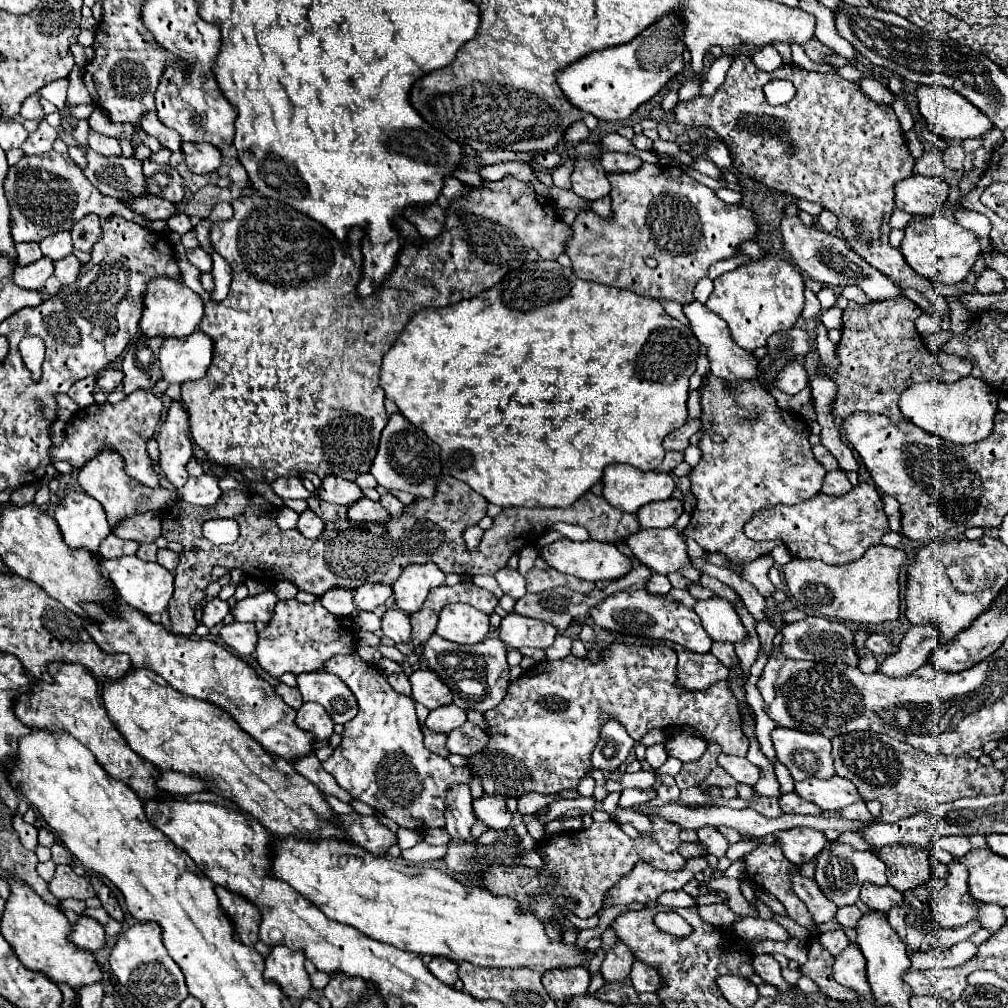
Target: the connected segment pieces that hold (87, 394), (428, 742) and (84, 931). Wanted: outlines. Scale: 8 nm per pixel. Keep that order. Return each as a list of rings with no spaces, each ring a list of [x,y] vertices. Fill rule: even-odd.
[[[89,375],[89,379],[81,379],[81,383],[75,383],[67,395],[79,405],[79,407],[89,407],[91,403],[95,403],[93,399],[93,389],[95,389],[95,377]]]
[[[423,727],[423,735],[425,735],[425,747],[427,747],[429,751],[433,751],[433,753],[437,753],[439,757],[445,757],[445,759],[451,755],[451,753],[447,751],[447,747],[445,747],[447,735],[433,733],[433,731],[429,731],[427,727]]]
[[[81,917],[79,923],[73,927],[69,939],[85,951],[99,951],[105,947],[105,929],[91,917]]]

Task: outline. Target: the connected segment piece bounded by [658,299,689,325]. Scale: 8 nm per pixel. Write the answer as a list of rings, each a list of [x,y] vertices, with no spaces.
[[[658,299],[661,305],[663,305],[663,309],[671,315],[671,317],[675,317],[675,319],[679,319],[681,323],[685,323],[685,325],[689,325],[689,319],[685,317],[685,313],[683,313],[683,305],[677,305],[675,301],[668,301],[664,299]]]

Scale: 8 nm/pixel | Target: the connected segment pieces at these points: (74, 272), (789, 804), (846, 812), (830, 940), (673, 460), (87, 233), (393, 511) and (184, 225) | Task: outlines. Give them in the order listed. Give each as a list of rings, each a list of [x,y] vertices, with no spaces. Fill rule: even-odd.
[[[69,255],[61,261],[55,261],[55,277],[63,283],[63,285],[71,285],[77,275],[79,275],[79,269],[81,269],[81,263],[75,255]]]
[[[795,791],[781,795],[779,805],[785,813],[801,813],[801,815],[819,815],[821,809],[815,803],[809,803],[807,799],[801,799]]]
[[[857,801],[855,805],[845,807],[845,809],[841,811],[841,815],[843,815],[843,817],[847,817],[847,819],[851,819],[851,821],[861,821],[861,823],[879,821],[879,817],[875,817],[875,815],[873,815],[873,813],[867,809],[865,801]]]
[[[837,929],[837,931],[827,931],[827,933],[819,935],[817,941],[819,941],[831,955],[839,955],[839,953],[849,945],[849,939],[845,937],[845,933],[843,933],[841,929]]]
[[[667,451],[667,453],[665,453],[663,463],[661,463],[655,471],[665,471],[665,473],[671,473],[671,471],[673,471],[673,467],[677,467],[681,461],[683,461],[683,453],[681,453],[681,451]]]
[[[85,215],[71,229],[73,247],[79,251],[91,251],[93,243],[99,239],[99,233],[101,233],[101,219],[97,215]]]
[[[387,493],[387,495],[381,497],[381,505],[389,511],[391,517],[399,517],[399,515],[403,515],[403,511],[405,511],[405,505],[403,505],[395,495],[391,495],[391,493]]]
[[[177,213],[177,215],[169,217],[167,227],[169,227],[171,231],[179,233],[179,235],[185,235],[185,233],[191,231],[191,221],[189,221],[189,217],[187,217],[185,213]]]

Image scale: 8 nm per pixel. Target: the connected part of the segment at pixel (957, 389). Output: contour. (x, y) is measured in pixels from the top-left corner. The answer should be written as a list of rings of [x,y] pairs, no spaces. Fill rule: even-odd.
[[[969,375],[969,377],[961,377],[955,383],[943,383],[943,381],[917,383],[901,395],[899,407],[905,419],[921,427],[923,431],[929,431],[957,445],[969,445],[989,437],[993,429],[993,417],[997,413],[997,399],[999,393],[993,391],[993,387]]]

